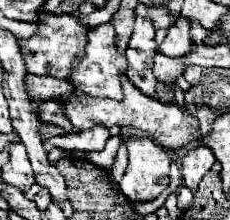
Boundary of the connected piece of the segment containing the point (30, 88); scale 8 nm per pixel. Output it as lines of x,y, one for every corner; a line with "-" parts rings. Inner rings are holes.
25,75
25,91
31,99
31,111
39,113
39,103
51,101
57,95
73,93
75,87
67,79
55,79
51,75

